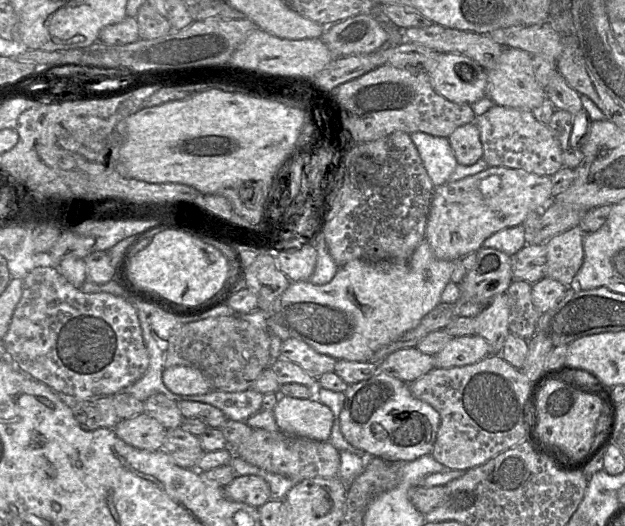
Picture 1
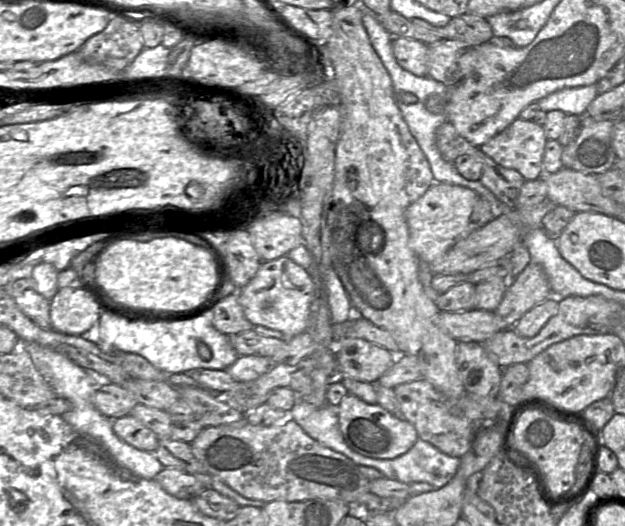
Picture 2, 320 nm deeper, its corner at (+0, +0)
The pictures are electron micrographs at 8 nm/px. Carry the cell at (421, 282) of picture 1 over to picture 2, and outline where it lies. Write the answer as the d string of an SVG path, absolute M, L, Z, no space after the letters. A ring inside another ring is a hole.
M287 256L262 261L254 278L238 290L239 303L253 326L264 326L292 338L309 327L311 305L317 295L317 284L310 273Z

